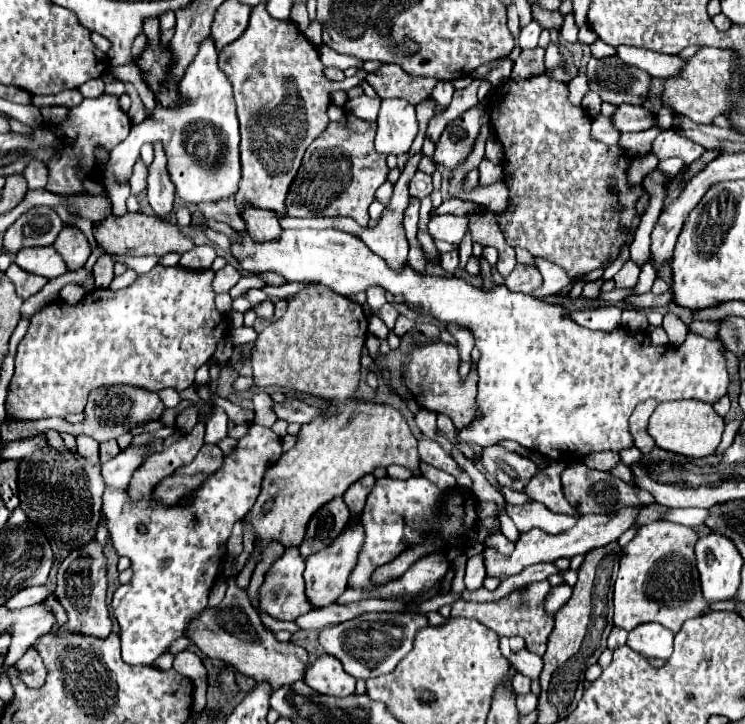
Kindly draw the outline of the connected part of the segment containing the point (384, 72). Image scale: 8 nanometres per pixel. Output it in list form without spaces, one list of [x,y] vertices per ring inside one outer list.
[[[381,65],[375,73],[367,73],[365,81],[381,99],[401,97],[411,105],[427,99],[427,95],[431,95],[433,87],[437,85],[437,81],[431,77],[407,77],[399,65]]]

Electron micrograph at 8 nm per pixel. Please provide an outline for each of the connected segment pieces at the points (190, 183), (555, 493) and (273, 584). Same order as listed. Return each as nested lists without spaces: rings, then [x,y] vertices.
[[[211,39],[203,41],[195,61],[187,67],[179,83],[185,99],[183,107],[163,109],[157,107],[141,123],[131,127],[129,137],[119,143],[109,155],[109,171],[117,175],[121,183],[129,181],[131,169],[139,157],[143,143],[161,143],[167,157],[167,173],[175,185],[179,197],[197,205],[201,201],[217,201],[237,193],[239,181],[239,121],[235,113],[233,87],[227,75],[217,65],[217,49]]]
[[[551,461],[551,465],[545,471],[539,471],[533,477],[533,481],[527,485],[525,493],[531,499],[543,503],[553,513],[563,513],[563,515],[577,517],[579,511],[569,505],[569,501],[563,497],[563,491],[561,491],[561,473],[563,473],[563,469],[565,469],[563,461]]]
[[[287,549],[285,555],[265,571],[265,579],[257,589],[259,611],[279,621],[295,621],[299,615],[305,615],[307,611],[311,611],[311,605],[307,605],[307,597],[305,597],[303,569],[305,569],[305,561],[297,553],[297,549]]]

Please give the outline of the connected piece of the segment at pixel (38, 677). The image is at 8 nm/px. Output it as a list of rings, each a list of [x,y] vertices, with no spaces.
[[[33,645],[27,650],[27,653],[15,663],[19,679],[29,687],[29,689],[37,689],[45,683],[47,671],[40,660],[39,653],[34,649]]]

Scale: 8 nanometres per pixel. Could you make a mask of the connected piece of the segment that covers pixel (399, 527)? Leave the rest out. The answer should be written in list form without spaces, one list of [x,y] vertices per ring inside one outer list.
[[[381,477],[375,481],[363,515],[361,515],[361,525],[365,529],[365,541],[359,551],[359,559],[355,569],[349,575],[349,585],[351,589],[365,589],[371,591],[375,583],[371,581],[371,575],[377,567],[391,563],[403,549],[405,549],[405,535],[403,535],[403,525],[411,525],[415,531],[429,531],[431,525],[437,521],[439,507],[443,501],[443,491],[431,483],[425,477],[409,477],[405,481],[393,479],[393,477]]]

